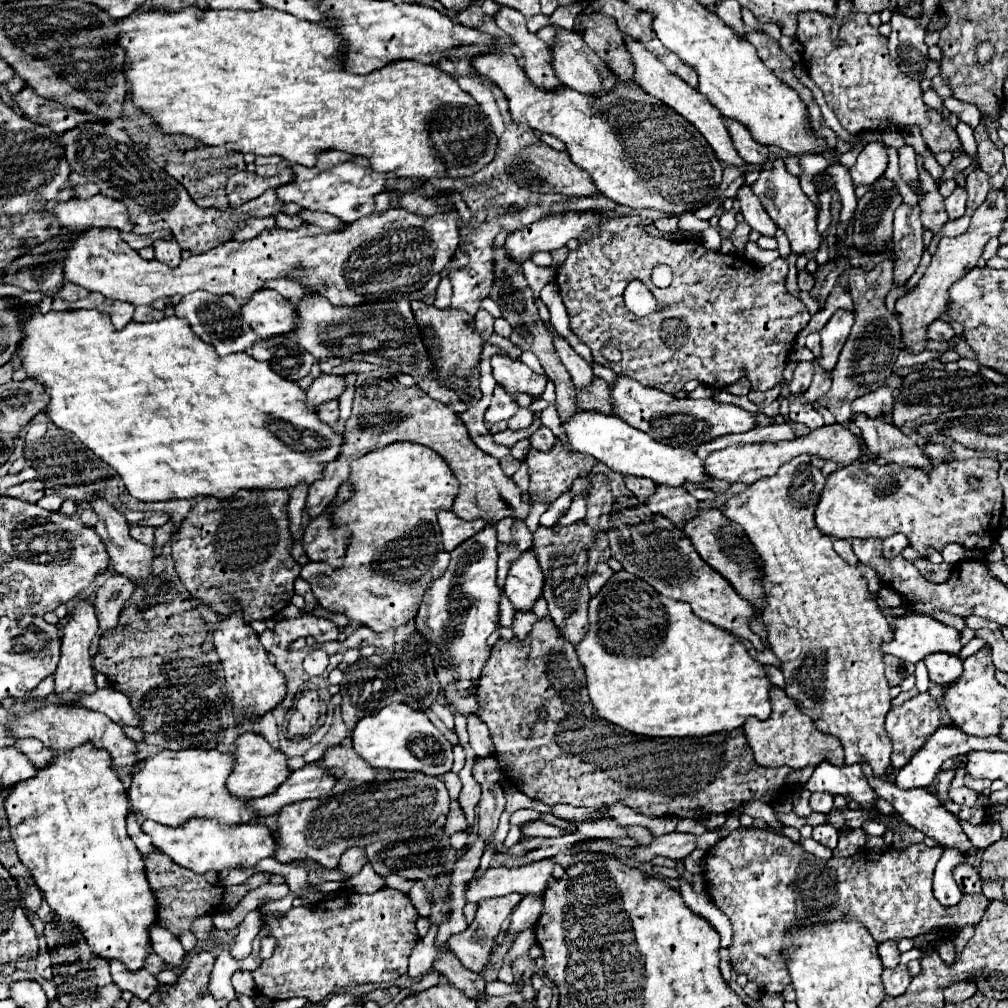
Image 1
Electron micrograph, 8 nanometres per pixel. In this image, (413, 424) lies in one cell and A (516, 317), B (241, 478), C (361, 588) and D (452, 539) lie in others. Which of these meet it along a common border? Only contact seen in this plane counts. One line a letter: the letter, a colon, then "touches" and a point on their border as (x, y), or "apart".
A: apart
B: touches (331, 461)
C: touches (421, 445)
D: touches (466, 519)

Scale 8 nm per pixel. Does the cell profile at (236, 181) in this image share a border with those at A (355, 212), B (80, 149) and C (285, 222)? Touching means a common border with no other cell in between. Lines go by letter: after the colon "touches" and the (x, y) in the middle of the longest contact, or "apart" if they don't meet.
A: touches (290, 181)
B: touches (252, 199)
C: apart

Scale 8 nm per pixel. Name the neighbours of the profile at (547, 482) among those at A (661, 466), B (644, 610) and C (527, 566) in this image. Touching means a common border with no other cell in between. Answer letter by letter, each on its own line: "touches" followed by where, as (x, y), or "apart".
A: touches (587, 454)
B: apart
C: apart

